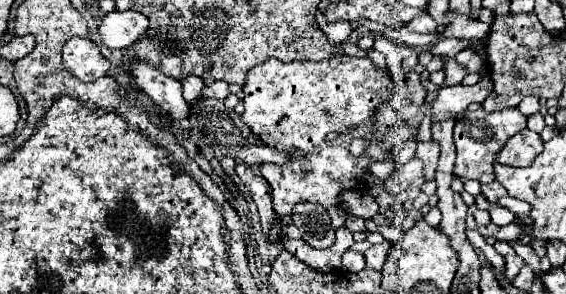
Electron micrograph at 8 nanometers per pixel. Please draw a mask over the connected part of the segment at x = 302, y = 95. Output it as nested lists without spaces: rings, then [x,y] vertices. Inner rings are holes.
[[[337,56],[337,58],[325,60],[325,62],[311,62],[311,60],[281,62],[281,60],[269,58],[267,62],[255,66],[253,70],[249,70],[249,74],[247,74],[247,84],[245,84],[245,88],[243,88],[243,92],[245,92],[245,98],[243,98],[245,112],[243,112],[241,118],[245,120],[245,124],[247,124],[265,144],[269,144],[269,146],[273,146],[273,148],[277,148],[277,150],[291,150],[291,148],[295,148],[295,150],[301,150],[301,152],[305,154],[305,160],[287,162],[285,166],[273,166],[273,164],[263,164],[263,166],[261,166],[261,176],[269,182],[269,186],[271,186],[271,190],[273,190],[273,206],[275,206],[277,216],[283,216],[283,218],[289,220],[289,218],[291,218],[291,210],[293,210],[293,206],[295,206],[297,202],[319,202],[323,208],[337,206],[337,204],[339,204],[339,194],[341,194],[345,188],[361,188],[361,186],[367,182],[367,174],[369,174],[367,166],[371,164],[371,160],[369,160],[365,154],[363,154],[361,158],[351,158],[347,146],[349,146],[351,140],[357,138],[357,136],[359,136],[359,138],[365,136],[365,138],[367,138],[367,144],[369,144],[369,140],[373,138],[373,124],[371,124],[371,122],[373,122],[373,116],[375,116],[375,110],[377,110],[377,106],[379,106],[381,102],[391,100],[391,96],[393,96],[393,92],[395,92],[395,86],[397,86],[397,82],[393,80],[393,76],[389,76],[389,74],[377,70],[369,58],[355,58],[355,56]],[[329,132],[335,132],[335,134],[337,134],[337,142],[325,142],[325,136],[327,136]]]

